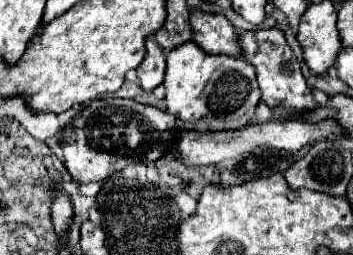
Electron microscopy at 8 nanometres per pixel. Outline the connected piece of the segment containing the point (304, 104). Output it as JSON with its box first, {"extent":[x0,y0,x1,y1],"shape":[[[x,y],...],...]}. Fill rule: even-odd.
{"extent":[238,28,316,112],"shape":[[[254,28],[238,38],[242,56],[256,68],[256,78],[258,86],[262,90],[262,100],[274,108],[274,106],[284,106],[288,112],[306,112],[316,108],[316,102],[312,98],[312,92],[300,72],[300,62],[292,54],[290,46],[284,40],[284,34],[278,28]]]}

